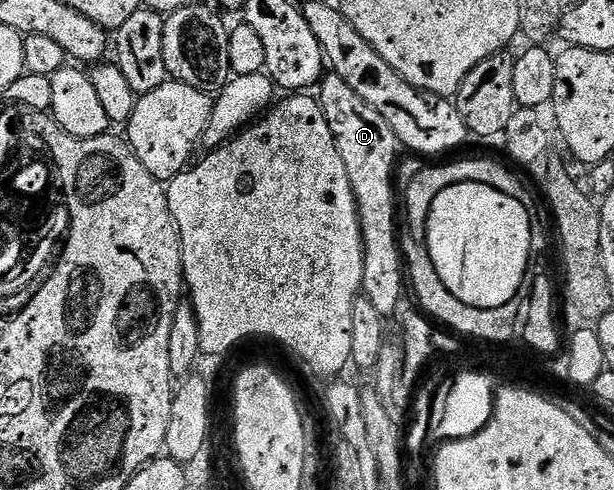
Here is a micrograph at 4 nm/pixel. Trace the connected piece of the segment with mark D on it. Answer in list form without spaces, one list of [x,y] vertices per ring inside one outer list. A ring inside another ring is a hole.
[[[332,72],[322,77],[317,88],[317,101],[324,112],[325,121],[331,127],[356,199],[364,246],[362,295],[374,303],[375,310],[381,316],[392,317],[391,314],[398,308],[403,290],[405,291],[403,258],[399,242],[395,240],[395,200],[391,186],[393,166],[397,148],[399,149],[397,135],[381,114],[372,110],[343,78]]]

